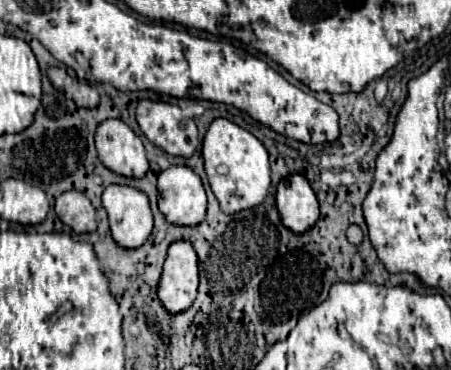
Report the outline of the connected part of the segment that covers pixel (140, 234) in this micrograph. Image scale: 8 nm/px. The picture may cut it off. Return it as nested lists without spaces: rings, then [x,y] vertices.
[[[111,184],[103,192],[103,208],[107,210],[115,242],[121,242],[121,246],[141,246],[147,242],[153,230],[153,212],[149,206],[149,198],[143,190],[127,184]]]

